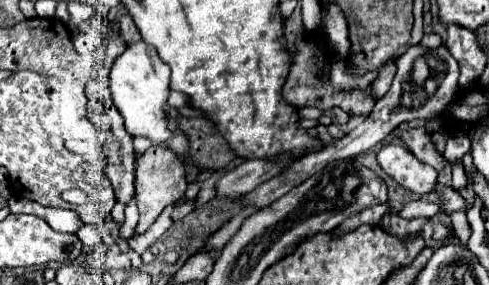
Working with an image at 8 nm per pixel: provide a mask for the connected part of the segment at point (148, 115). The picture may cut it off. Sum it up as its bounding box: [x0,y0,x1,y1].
[109,41,173,145]

